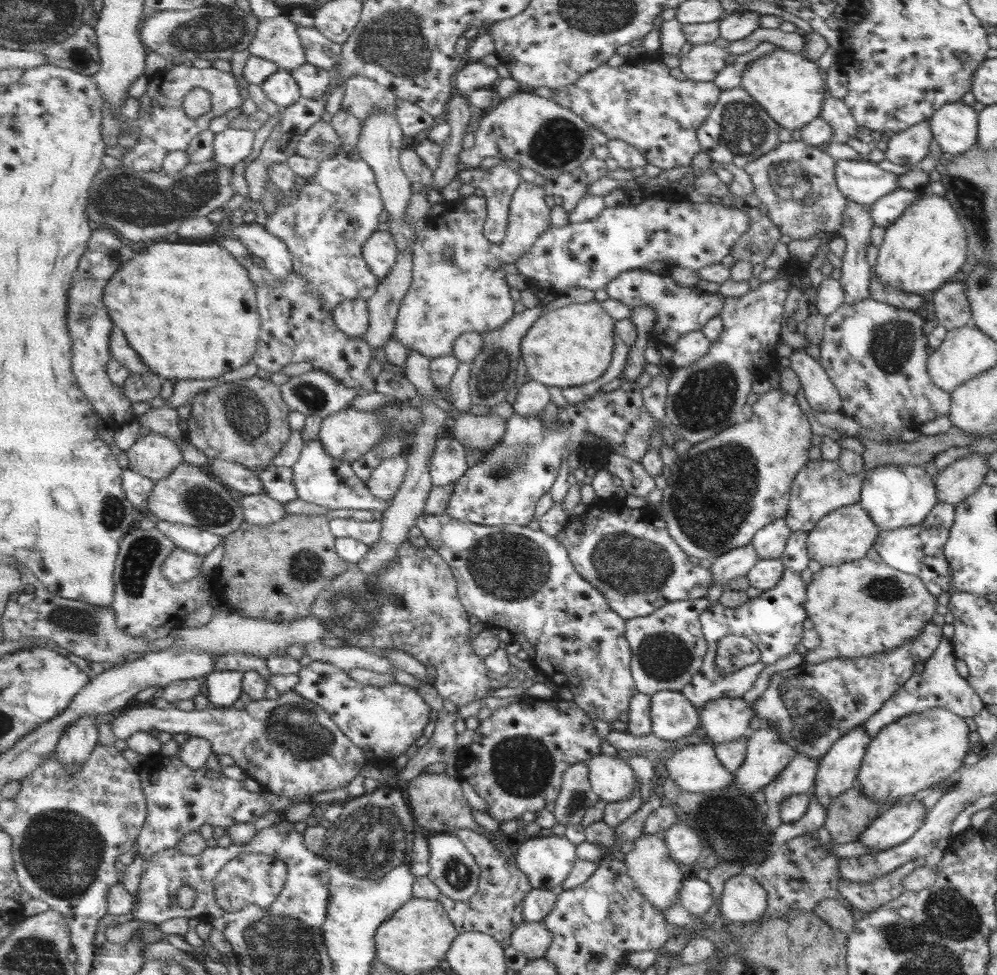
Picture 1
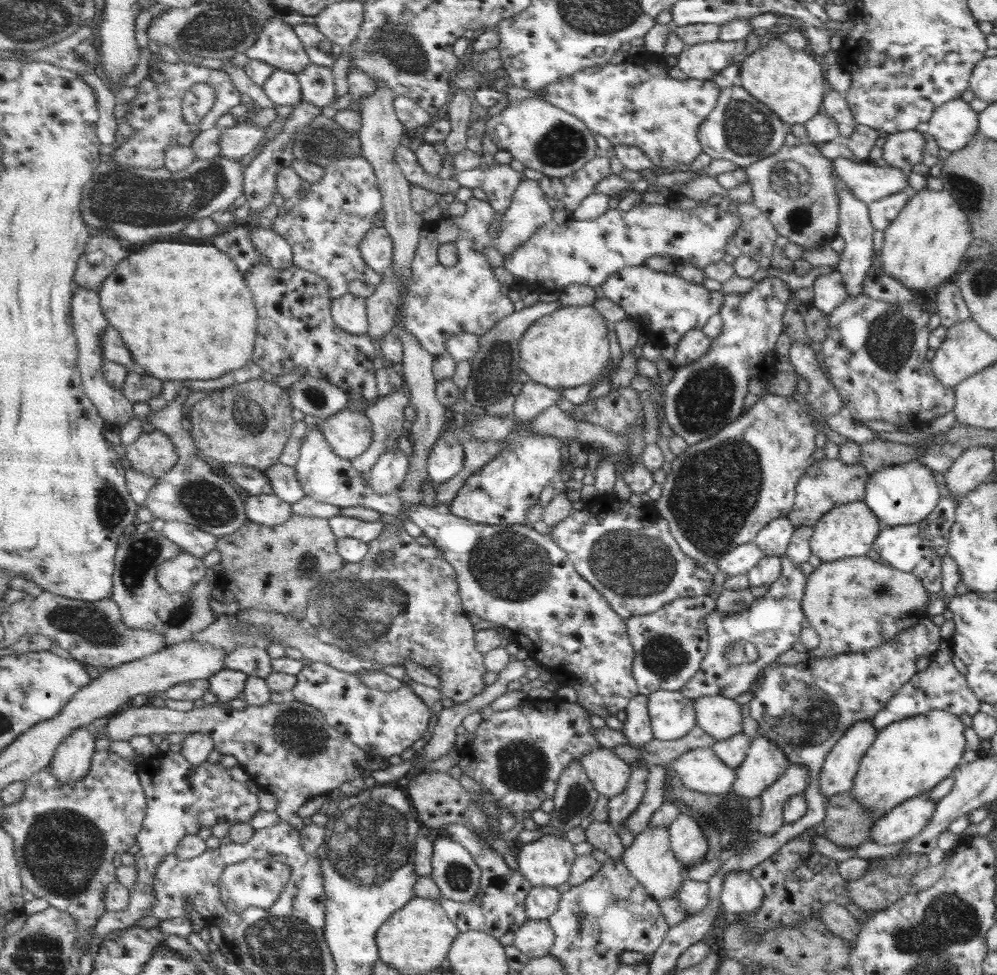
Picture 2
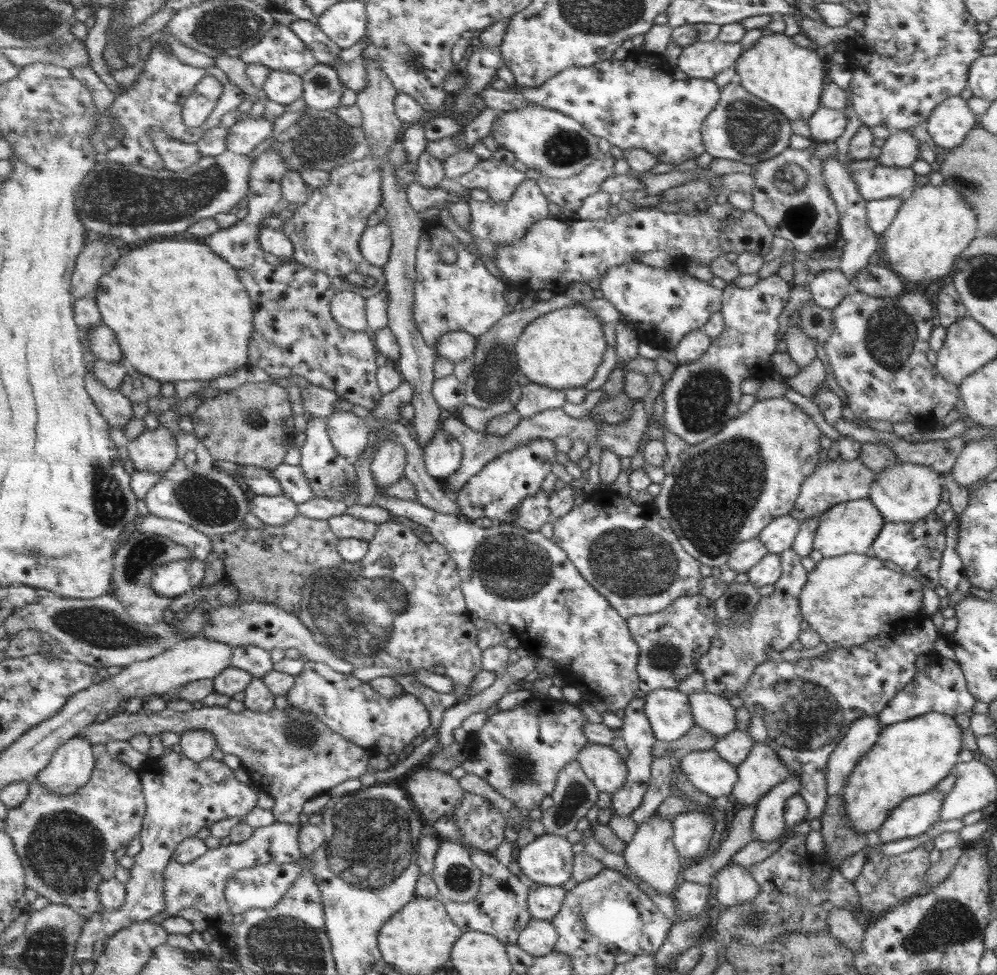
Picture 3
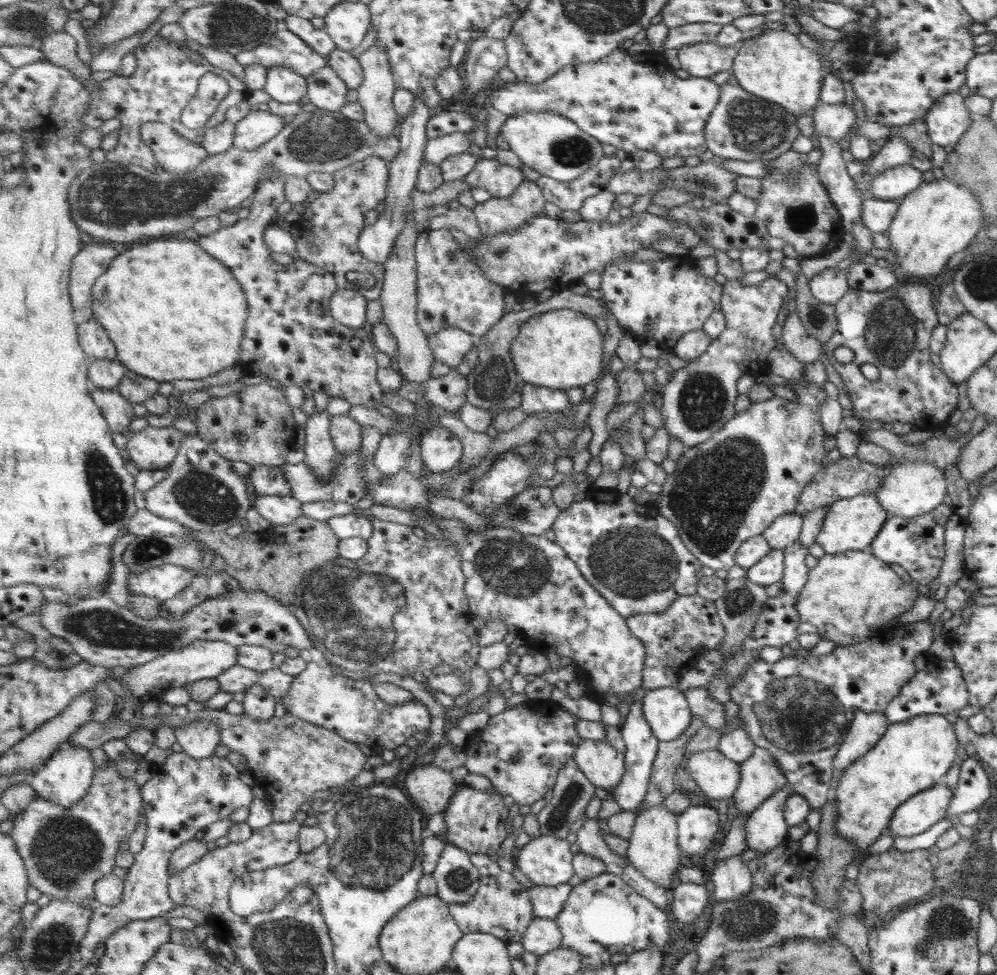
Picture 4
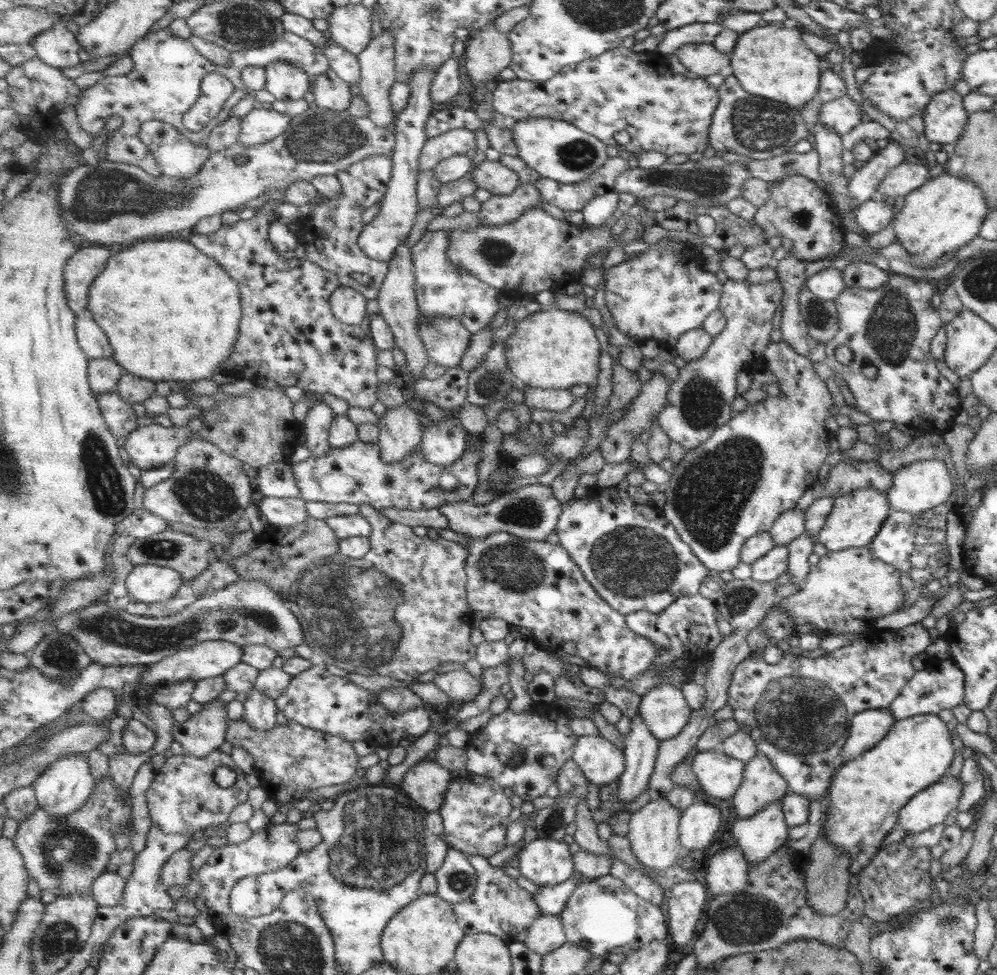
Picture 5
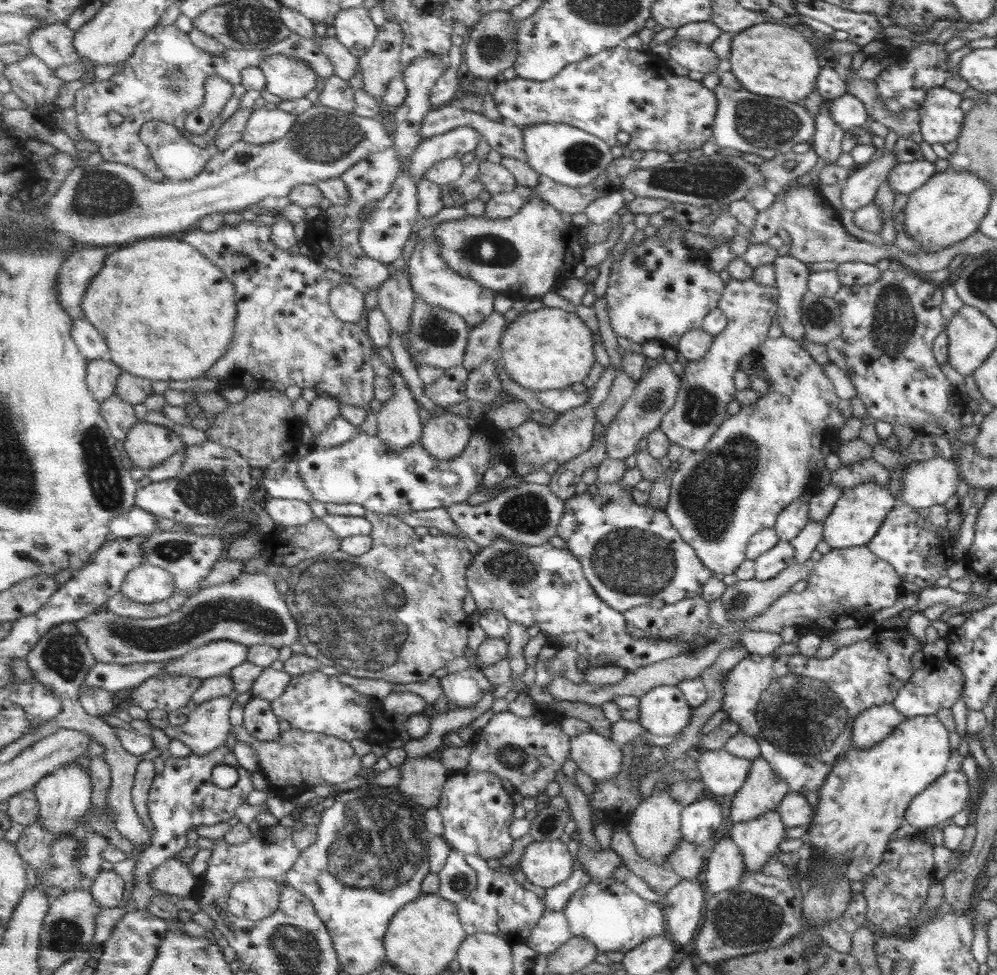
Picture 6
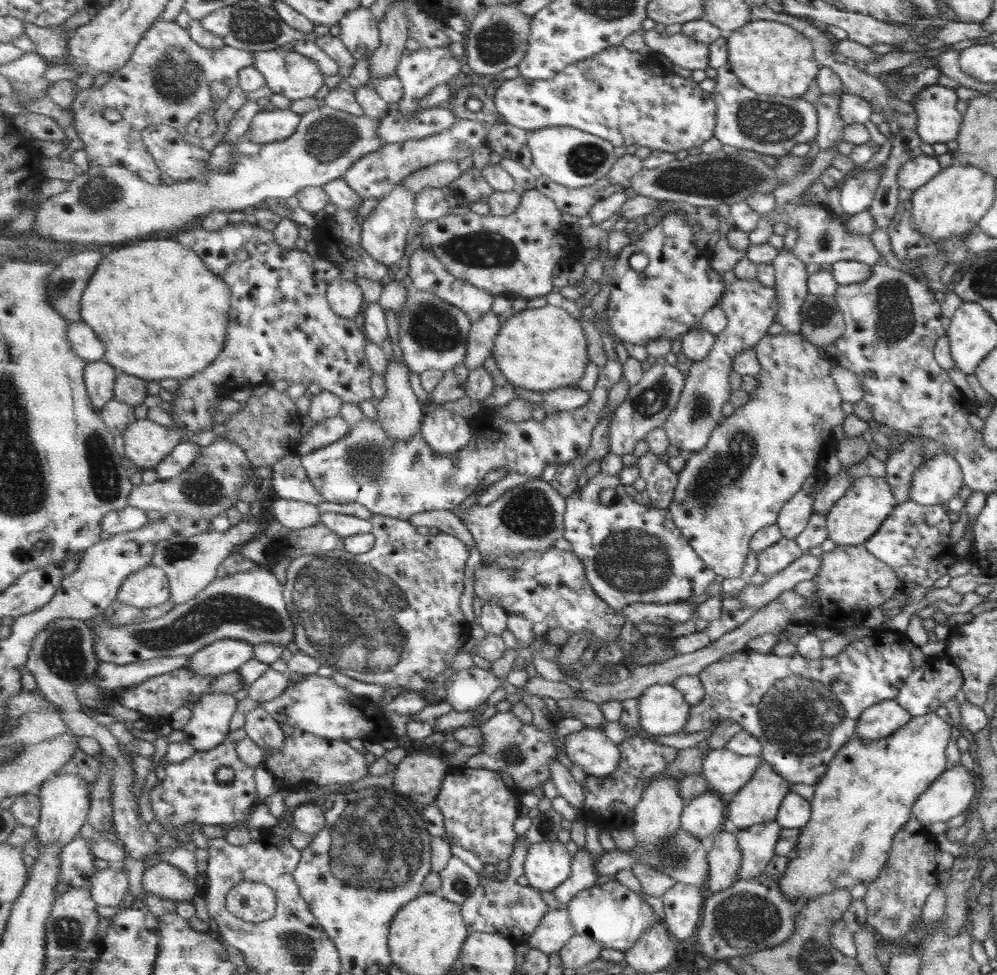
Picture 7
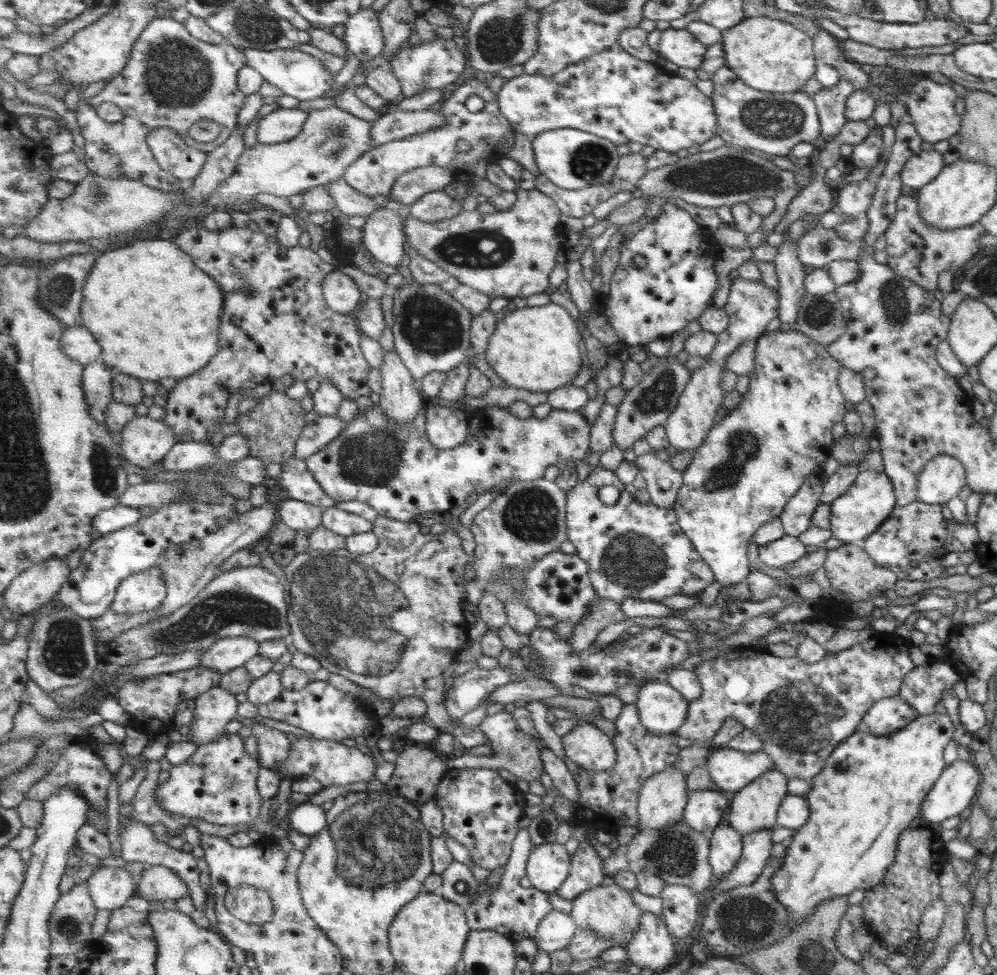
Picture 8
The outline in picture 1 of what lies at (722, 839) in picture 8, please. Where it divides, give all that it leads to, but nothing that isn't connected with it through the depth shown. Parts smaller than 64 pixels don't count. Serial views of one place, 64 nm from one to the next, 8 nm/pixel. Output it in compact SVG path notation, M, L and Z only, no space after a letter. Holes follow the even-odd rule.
M735 874L723 883L721 895L717 898L720 920L751 924L759 922L765 908L766 892L749 876Z

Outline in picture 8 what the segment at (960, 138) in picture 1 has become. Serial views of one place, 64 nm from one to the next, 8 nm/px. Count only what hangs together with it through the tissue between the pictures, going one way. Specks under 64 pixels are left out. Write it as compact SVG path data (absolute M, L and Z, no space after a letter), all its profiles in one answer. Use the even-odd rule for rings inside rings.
M921 78L909 88L903 102L909 120L921 140L933 145L956 134L960 128L960 116L957 116L954 110L955 100L957 96L950 85L935 83L929 78Z

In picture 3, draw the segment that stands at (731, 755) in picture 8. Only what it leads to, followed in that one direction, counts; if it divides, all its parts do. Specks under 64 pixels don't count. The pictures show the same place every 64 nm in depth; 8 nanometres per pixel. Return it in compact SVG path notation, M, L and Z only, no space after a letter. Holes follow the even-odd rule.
M712 748L687 753L681 759L678 772L683 772L699 792L724 798L732 794L733 783L739 778L736 767Z

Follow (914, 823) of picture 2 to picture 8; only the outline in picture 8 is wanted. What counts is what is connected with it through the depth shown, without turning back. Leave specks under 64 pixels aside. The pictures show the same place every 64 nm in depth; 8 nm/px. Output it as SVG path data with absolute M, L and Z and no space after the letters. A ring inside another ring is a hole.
M957 759L946 765L919 804L923 825L962 816L976 796L980 776L972 762Z

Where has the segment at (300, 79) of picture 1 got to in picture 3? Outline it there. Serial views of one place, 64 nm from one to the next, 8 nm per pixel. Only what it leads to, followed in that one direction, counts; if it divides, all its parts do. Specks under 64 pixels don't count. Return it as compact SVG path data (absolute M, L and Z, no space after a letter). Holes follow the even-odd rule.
M317 63L303 73L304 98L309 108L319 111L335 111L339 108L345 87L335 66Z

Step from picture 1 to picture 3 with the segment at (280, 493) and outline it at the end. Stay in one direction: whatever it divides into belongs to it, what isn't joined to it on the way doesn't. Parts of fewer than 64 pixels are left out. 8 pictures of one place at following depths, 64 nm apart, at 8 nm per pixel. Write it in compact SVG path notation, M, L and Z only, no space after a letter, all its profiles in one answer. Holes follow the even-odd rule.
M281 464L272 472L282 489L282 495L287 496L296 504L303 504L307 500L317 498L314 491L310 488L301 466L290 466Z

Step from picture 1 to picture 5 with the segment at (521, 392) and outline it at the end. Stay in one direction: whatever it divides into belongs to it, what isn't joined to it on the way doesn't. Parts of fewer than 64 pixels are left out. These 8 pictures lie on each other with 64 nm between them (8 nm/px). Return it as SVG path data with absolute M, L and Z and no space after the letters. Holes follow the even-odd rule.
M525 386L527 406L531 409L565 412L575 404L575 396L570 389L544 389Z

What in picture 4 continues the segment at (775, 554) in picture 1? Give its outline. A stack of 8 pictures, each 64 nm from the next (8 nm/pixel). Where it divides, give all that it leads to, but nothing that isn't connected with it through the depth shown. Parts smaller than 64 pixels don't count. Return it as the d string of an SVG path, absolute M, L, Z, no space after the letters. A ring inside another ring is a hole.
M788 513L773 520L760 536L768 542L770 550L783 550L798 540L801 524L801 517Z

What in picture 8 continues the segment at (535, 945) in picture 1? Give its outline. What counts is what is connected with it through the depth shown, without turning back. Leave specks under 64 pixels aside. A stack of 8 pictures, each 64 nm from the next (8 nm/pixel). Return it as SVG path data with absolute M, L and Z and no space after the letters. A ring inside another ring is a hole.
M553 910L542 920L533 940L540 950L555 952L567 949L578 930L577 922L573 920L571 912Z

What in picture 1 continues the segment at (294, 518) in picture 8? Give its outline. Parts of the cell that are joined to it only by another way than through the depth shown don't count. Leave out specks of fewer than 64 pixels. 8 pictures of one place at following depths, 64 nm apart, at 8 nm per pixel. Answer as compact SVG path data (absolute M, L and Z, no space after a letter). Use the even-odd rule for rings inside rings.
M264 493L244 495L239 502L245 521L250 524L267 526L287 516L285 505Z

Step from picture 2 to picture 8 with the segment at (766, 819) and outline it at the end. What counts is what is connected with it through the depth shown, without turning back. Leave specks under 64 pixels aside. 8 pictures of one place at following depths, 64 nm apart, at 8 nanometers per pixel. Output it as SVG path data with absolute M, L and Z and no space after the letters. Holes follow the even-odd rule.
M773 827L741 836L742 851L739 860L735 868L731 868L725 876L716 878L711 896L715 897L717 893L721 894L737 885L749 885L757 878L757 875L761 874L761 870L766 865L765 860L769 859L771 846L773 846L771 832L773 832Z

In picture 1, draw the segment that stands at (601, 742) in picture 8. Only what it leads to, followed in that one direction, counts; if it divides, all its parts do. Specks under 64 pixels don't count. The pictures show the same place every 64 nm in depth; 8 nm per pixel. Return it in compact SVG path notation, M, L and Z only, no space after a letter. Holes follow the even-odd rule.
M601 753L587 760L587 765L592 788L606 803L627 800L635 792L637 776L621 756L609 757Z

